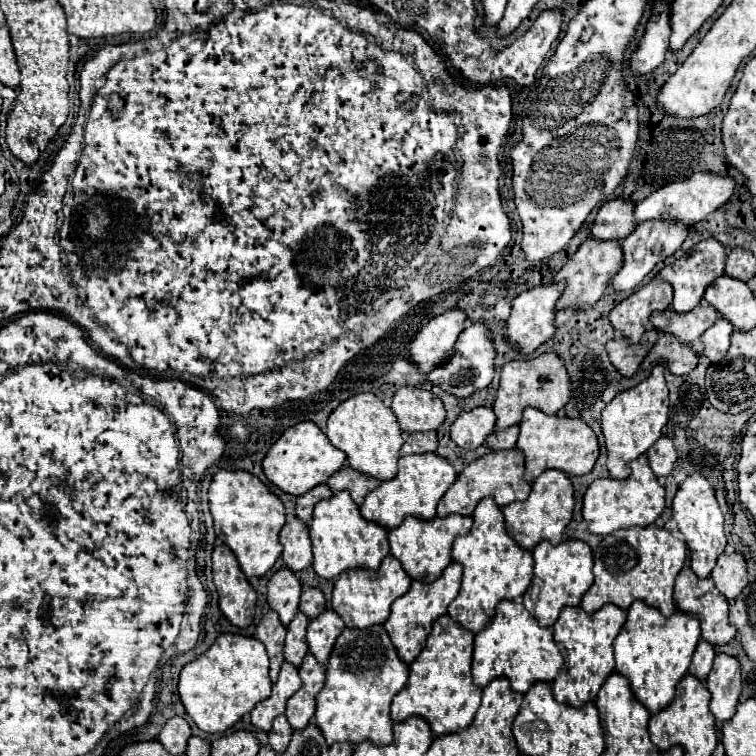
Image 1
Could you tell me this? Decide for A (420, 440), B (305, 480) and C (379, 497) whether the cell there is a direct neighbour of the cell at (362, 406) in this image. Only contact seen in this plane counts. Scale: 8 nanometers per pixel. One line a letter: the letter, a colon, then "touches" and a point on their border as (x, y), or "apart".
A: touches (401, 446)
B: touches (336, 447)
C: touches (395, 474)

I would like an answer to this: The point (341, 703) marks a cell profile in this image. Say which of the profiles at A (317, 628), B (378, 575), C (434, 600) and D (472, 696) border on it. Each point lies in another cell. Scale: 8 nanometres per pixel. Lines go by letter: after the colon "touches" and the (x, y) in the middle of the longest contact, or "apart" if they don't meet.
A: touches (333, 646)
B: touches (364, 627)
C: touches (393, 646)
D: touches (396, 693)

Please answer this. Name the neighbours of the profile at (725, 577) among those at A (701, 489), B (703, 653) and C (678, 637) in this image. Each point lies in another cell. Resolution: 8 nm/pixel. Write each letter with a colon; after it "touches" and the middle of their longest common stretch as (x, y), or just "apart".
A: touches (715, 564)
B: apart
C: apart

